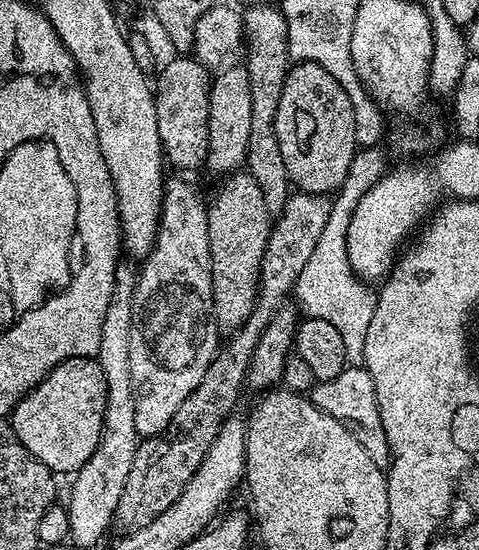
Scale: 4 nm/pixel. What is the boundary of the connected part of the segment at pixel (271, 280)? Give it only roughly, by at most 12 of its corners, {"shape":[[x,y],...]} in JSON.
{"shape":[[294,191],[272,225],[251,318],[199,386],[142,439],[119,498],[150,524],[199,470],[294,291],[329,196]]}

